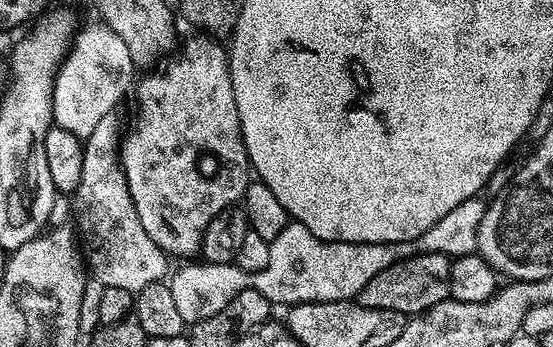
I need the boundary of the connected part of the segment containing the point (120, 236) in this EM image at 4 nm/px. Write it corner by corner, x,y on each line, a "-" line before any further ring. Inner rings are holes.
114,112
104,115
84,139
79,182
72,193
74,222
78,225
76,234
89,277
102,286
137,292
167,277
168,255
156,245
152,236
148,236
148,232
144,232
134,211
126,177
118,161
120,126
118,130
117,116

